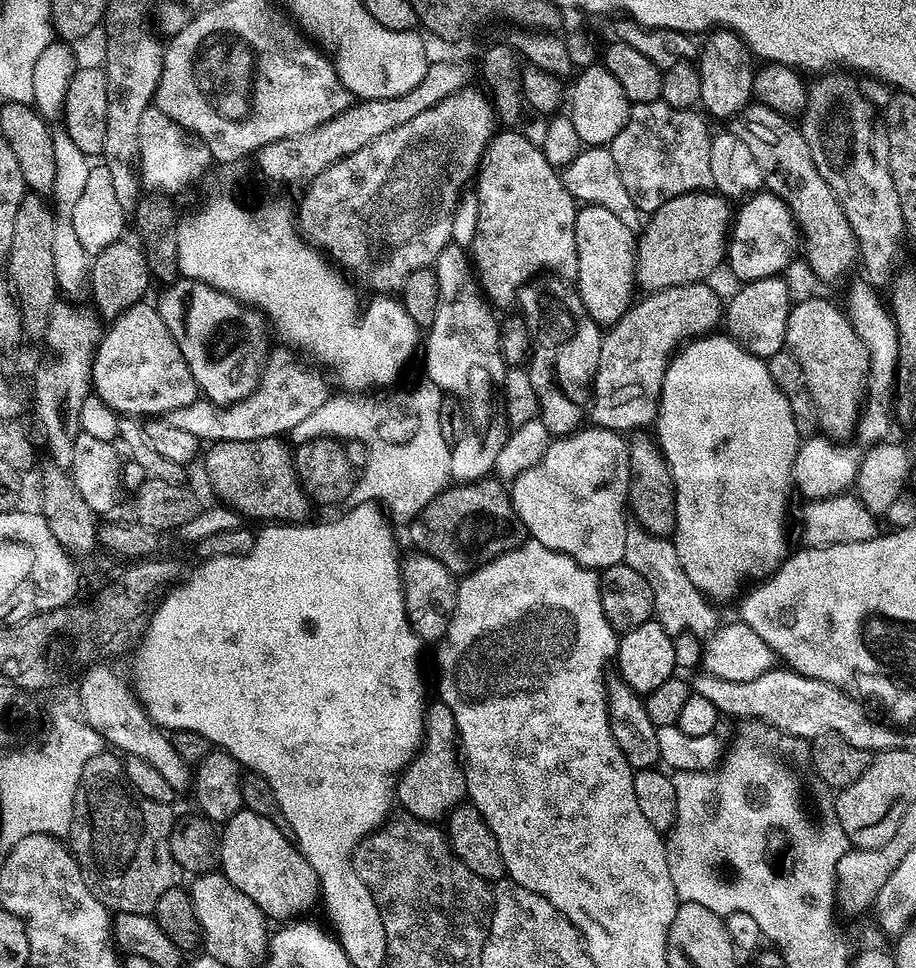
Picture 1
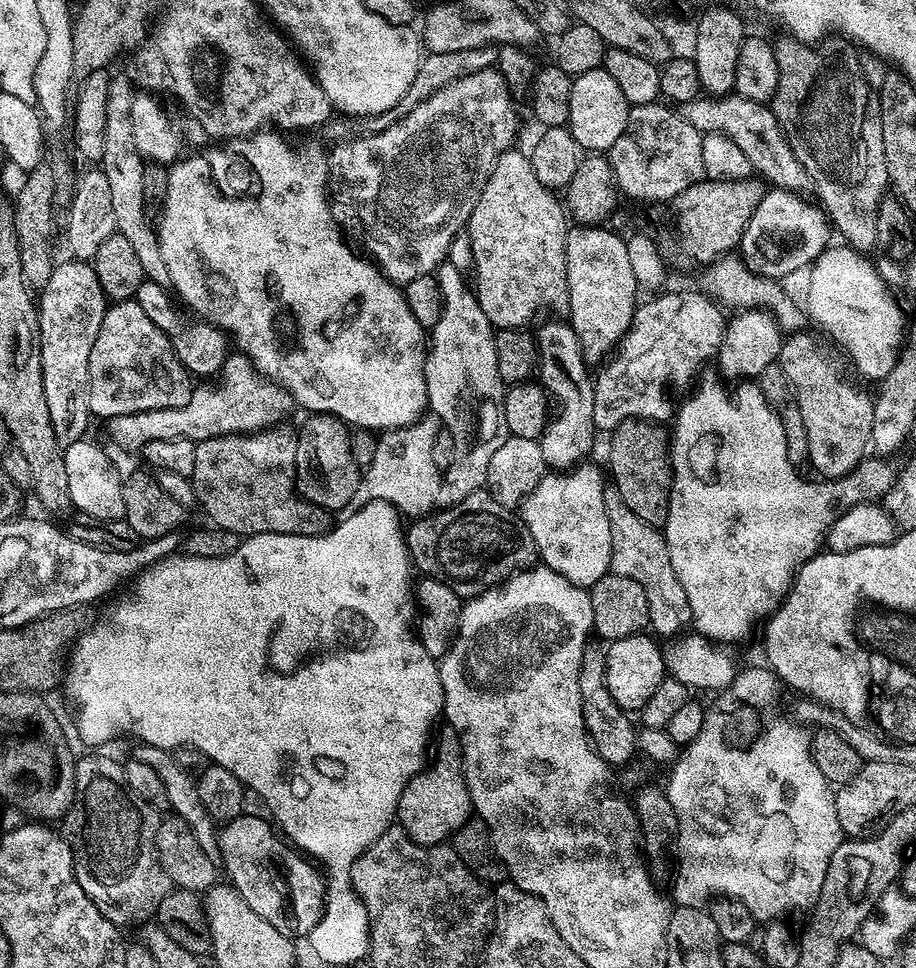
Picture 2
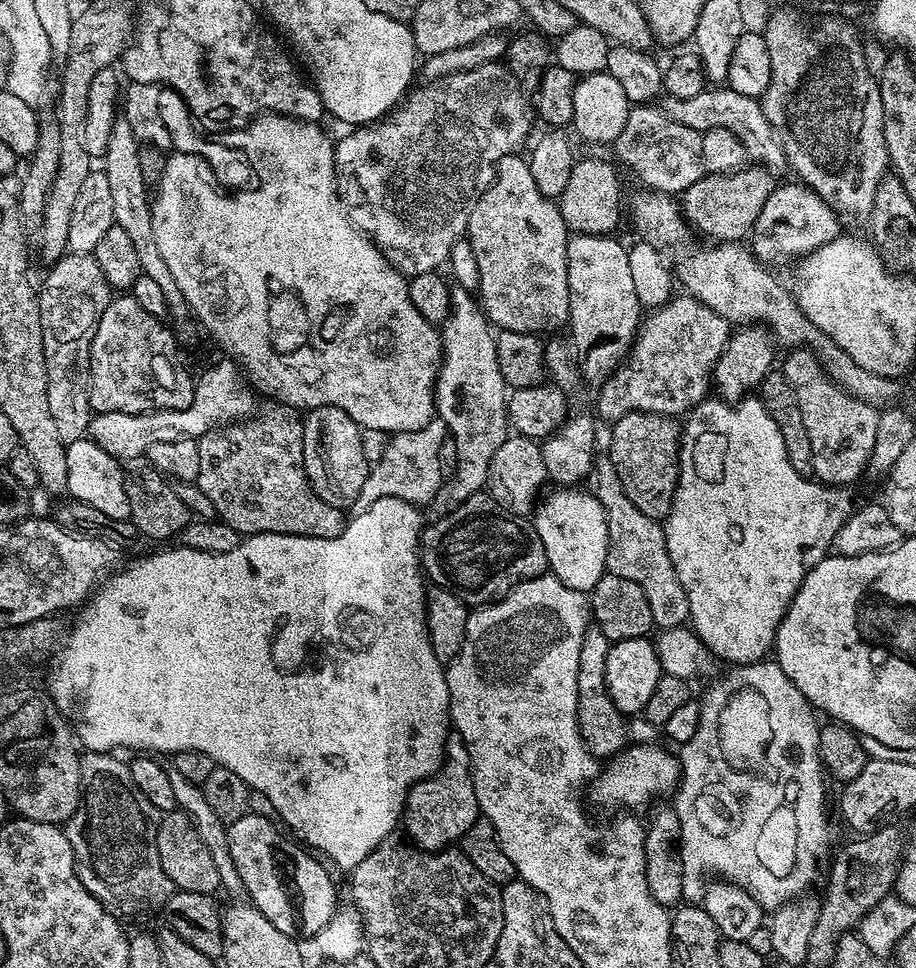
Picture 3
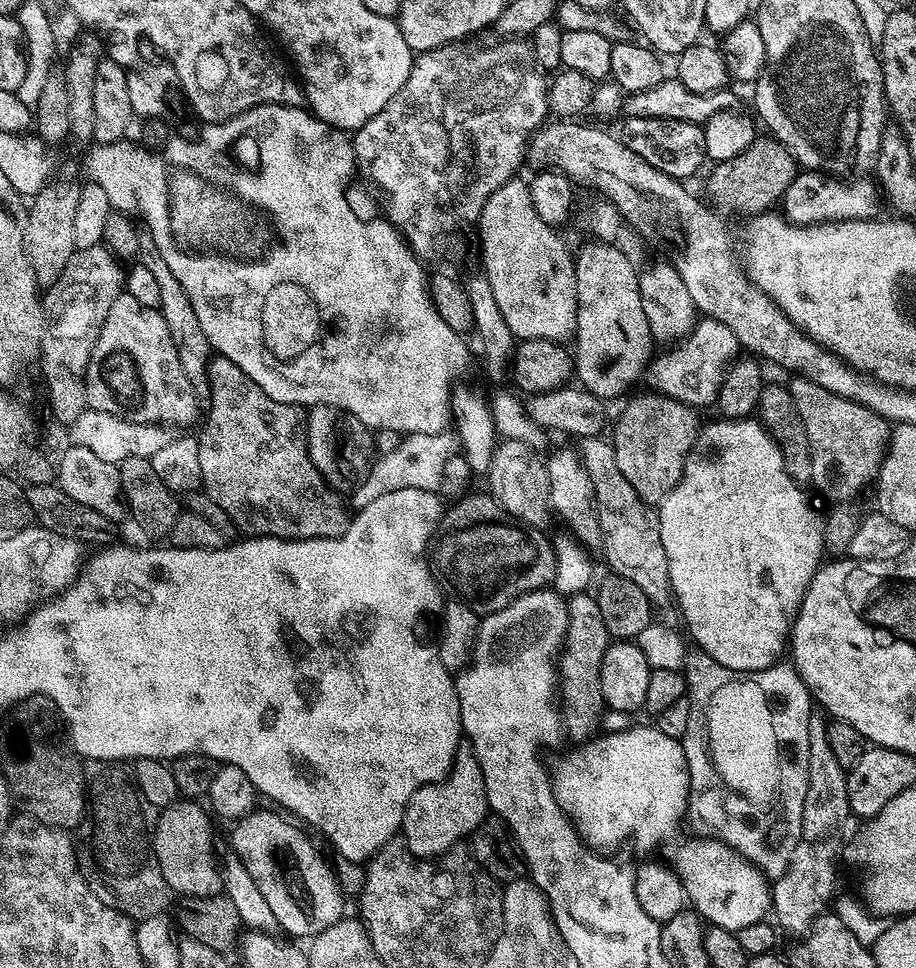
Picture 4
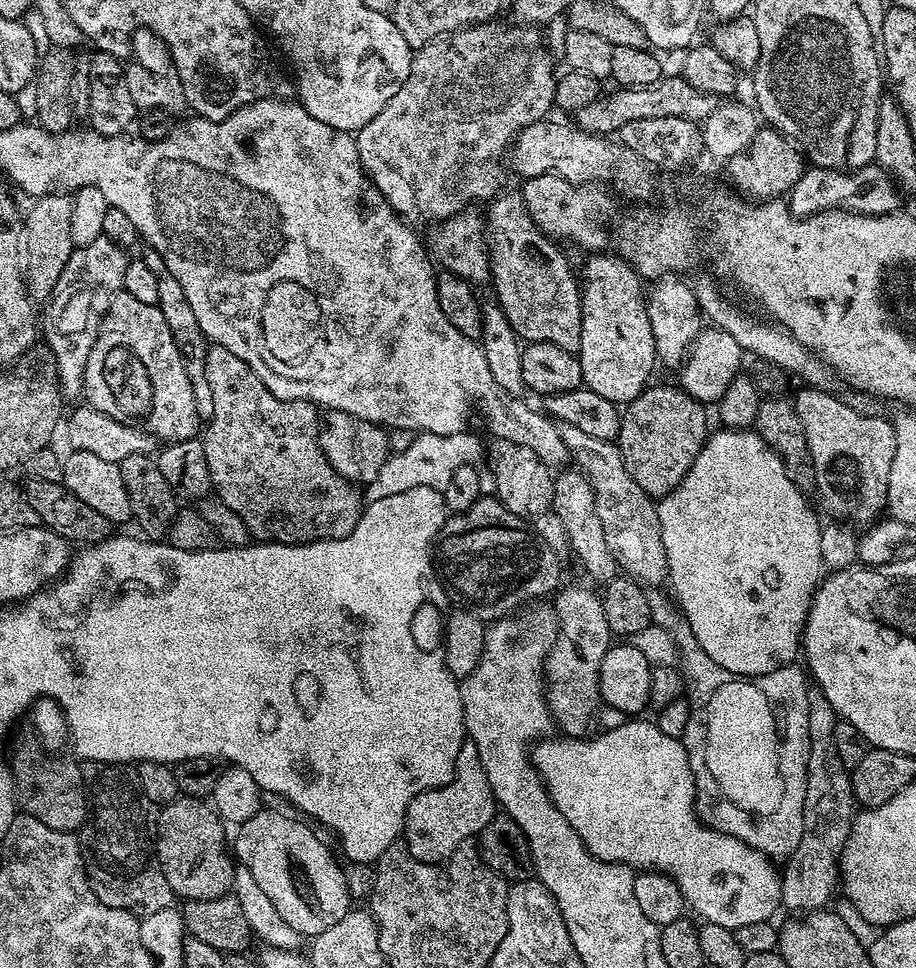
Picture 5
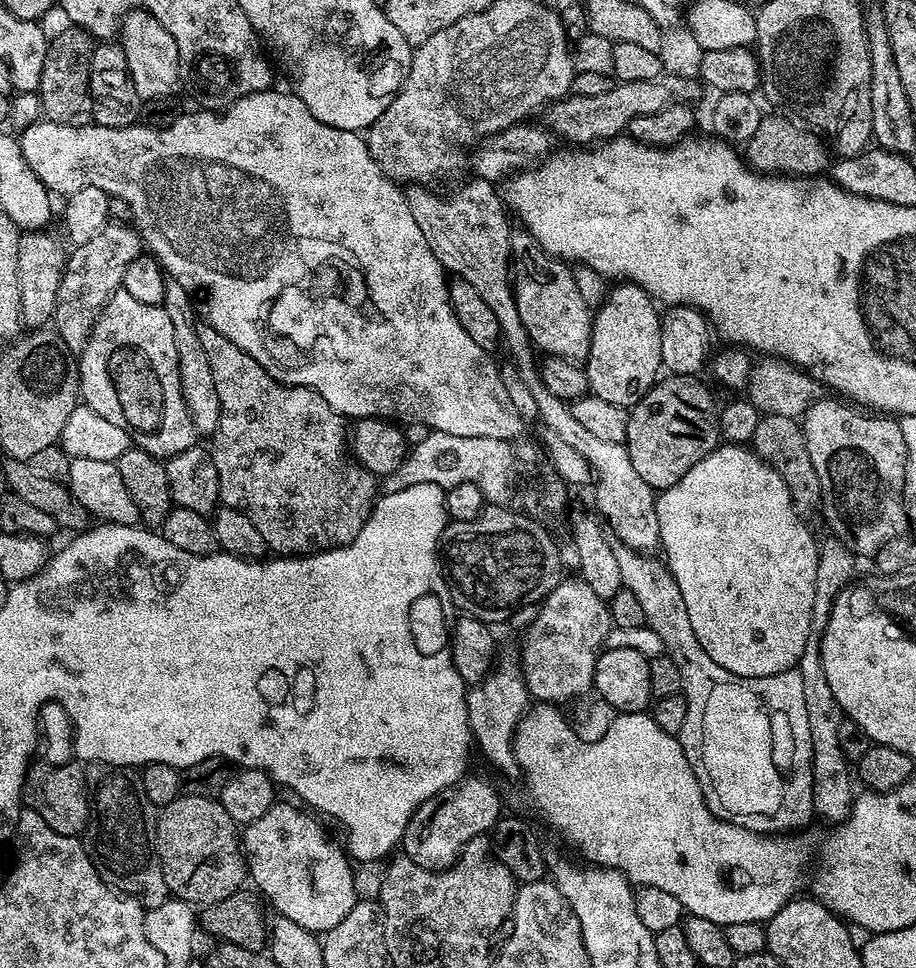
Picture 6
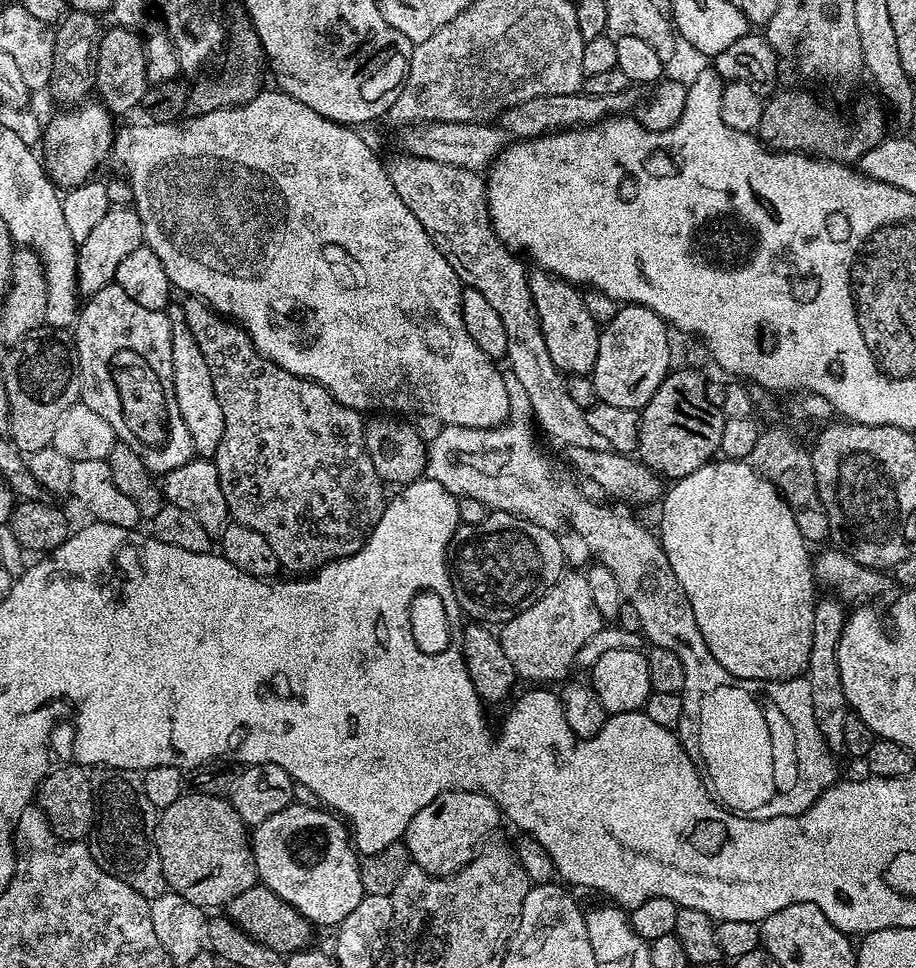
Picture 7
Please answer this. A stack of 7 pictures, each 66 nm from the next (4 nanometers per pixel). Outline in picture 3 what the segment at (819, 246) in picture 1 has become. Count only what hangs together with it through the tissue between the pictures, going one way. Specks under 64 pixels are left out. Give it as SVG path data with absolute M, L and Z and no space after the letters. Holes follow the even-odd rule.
M708 86L703 92L694 94L694 98L665 95L663 100L662 111L674 118L674 122L682 122L682 126L690 126L690 130L698 130L702 134L715 128L725 128L742 142L749 161L769 170L777 170L776 168L784 168L787 165L788 159L782 142L774 126L770 126L757 97L738 94L738 90L727 86Z

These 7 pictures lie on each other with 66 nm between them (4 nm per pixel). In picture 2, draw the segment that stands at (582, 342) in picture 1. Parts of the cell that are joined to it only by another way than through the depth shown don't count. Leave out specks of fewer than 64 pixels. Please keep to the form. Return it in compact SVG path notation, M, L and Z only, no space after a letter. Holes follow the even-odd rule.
M567 319L552 320L549 324L542 325L540 329L535 329L534 335L538 357L538 380L554 405L554 415L544 425L544 432L539 438L539 444L546 464L553 469L560 470L565 466L572 466L583 461L587 457L584 455L591 450L592 443L595 442L596 435L598 435L598 429L594 422L594 380L590 372L588 376L590 365L584 357L580 338Z

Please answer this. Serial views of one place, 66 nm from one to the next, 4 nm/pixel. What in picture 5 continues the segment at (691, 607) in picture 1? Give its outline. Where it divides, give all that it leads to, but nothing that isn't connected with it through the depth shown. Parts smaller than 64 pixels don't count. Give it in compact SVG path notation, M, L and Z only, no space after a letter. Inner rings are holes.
M560 424L559 430L574 464L576 460L575 467L584 473L594 490L594 506L598 506L602 534L606 534L606 546L610 546L610 554L614 554L617 565L644 586L660 586L660 583L665 583L668 580L668 563L666 550L662 546L657 501L648 496L646 490L634 482L634 478L630 478L619 447L613 441L590 438L590 434L569 424Z

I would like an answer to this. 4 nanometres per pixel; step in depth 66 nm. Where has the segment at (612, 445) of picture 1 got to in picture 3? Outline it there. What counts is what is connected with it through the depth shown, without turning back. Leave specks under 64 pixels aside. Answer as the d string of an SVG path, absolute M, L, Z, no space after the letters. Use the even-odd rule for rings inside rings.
M560 486L548 497L541 499L534 508L534 523L542 546L546 546L546 558L551 575L556 576L566 586L576 592L591 593L596 583L606 573L608 567L608 527L602 502L591 491L579 492L576 486Z

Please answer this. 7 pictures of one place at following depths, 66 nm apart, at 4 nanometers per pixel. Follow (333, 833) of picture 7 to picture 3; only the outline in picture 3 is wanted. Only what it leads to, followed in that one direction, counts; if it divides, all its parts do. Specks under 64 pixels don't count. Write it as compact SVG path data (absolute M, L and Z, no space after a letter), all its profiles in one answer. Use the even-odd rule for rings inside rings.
M253 814L227 825L230 858L234 860L238 878L242 878L253 908L274 922L282 934L314 938L326 922L330 922L338 907L332 876L315 860L317 857L311 851L305 850L295 839L287 840L274 825L271 819Z

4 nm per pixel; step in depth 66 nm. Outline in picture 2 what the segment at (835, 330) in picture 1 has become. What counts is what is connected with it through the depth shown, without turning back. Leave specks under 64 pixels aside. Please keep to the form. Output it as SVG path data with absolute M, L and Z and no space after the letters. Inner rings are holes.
M796 330L785 339L780 347L778 363L786 370L792 388L796 391L798 410L802 410L802 422L806 425L806 442L808 443L808 460L824 478L839 478L847 476L856 469L857 464L865 459L866 450L870 448L871 426L874 423L874 400L869 397L852 380L844 377L842 369L836 365L834 357L828 353L828 348L816 336L811 336L808 330Z

